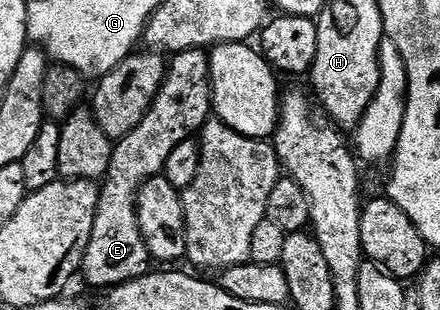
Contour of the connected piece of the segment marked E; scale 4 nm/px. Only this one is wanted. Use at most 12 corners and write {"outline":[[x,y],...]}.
{"outline":[[206,49],[173,54],[115,144],[81,276],[113,287],[152,258],[138,192],[212,117]]}

